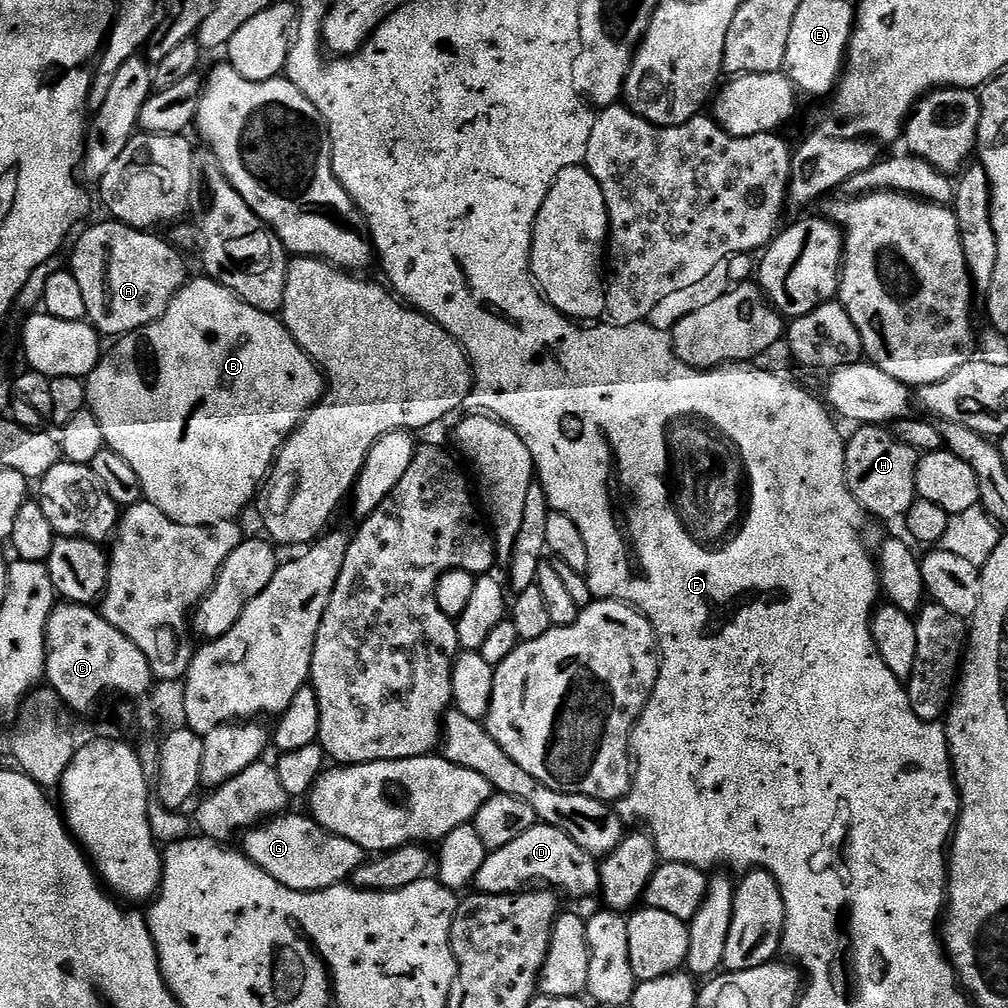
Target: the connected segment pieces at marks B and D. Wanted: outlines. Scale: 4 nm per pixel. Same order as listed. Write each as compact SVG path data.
M211 278L204 280L189 279L177 292L170 306L154 322L137 332L129 332L115 341L112 349L101 355L96 369L86 377L88 390L87 407L98 418L98 426L102 426L105 445L111 451L122 454L126 462L138 474L138 482L142 482L143 499L149 504L158 506L166 518L182 526L220 526L232 522L236 515L257 499L262 482L267 481L272 464L280 452L280 448L289 436L304 420L306 413L315 406L324 394L326 381L315 362L298 346L298 342L288 332L283 319L271 312L263 312L241 300L236 293L224 284Z
M536 823L526 834L514 838L507 846L491 849L478 870L474 885L477 893L486 896L511 896L514 892L525 891L529 886L541 885L565 892L568 896L596 896L600 890L600 864L570 834L558 830L549 824Z

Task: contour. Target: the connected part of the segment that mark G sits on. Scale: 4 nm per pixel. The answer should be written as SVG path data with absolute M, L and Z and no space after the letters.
M294 812L283 813L277 817L266 820L263 824L249 829L243 835L244 845L242 850L249 860L255 862L260 869L266 870L275 881L299 892L317 892L326 890L335 884L343 884L362 866L366 859L363 848L359 848L350 838L342 838L338 834L330 834L324 827L312 819L311 815L294 814Z

